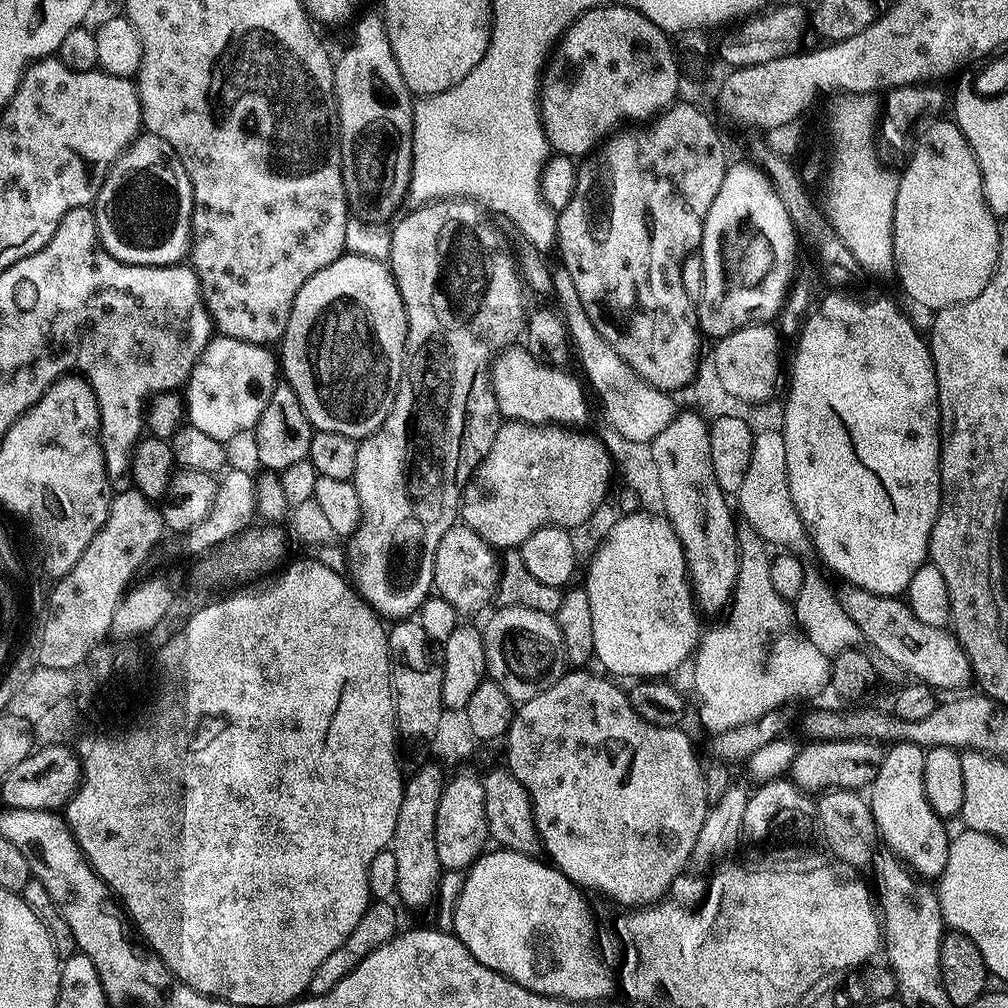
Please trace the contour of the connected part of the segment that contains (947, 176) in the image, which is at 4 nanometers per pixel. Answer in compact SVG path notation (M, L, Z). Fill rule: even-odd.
M951 119L936 120L924 128L924 133L912 148L908 165L898 176L894 206L894 276L900 279L904 292L916 304L939 310L978 298L990 282L998 262L1000 224L988 209L984 183L970 142Z

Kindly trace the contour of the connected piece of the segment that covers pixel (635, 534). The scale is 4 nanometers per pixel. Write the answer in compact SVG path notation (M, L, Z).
M647 510L629 512L619 517L621 520L608 532L608 537L600 544L600 549L592 556L588 564L588 577L582 580L582 587L588 592L590 598L590 614L594 618L594 656L605 668L605 673L632 674L640 676L636 678L664 678L667 672L672 672L684 659L691 657L698 647L698 637L701 635L702 627L696 621L698 617L697 607L694 605L694 597L690 589L688 579L688 565L684 563L684 551L680 545L678 534L672 528L672 523L663 515L651 516Z

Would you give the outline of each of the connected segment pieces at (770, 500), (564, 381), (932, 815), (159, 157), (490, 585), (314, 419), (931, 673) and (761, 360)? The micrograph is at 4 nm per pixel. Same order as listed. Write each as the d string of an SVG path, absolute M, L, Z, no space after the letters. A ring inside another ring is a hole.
M766 430L755 433L750 466L746 466L738 499L740 499L739 515L746 522L750 522L754 530L758 530L765 544L776 550L787 550L801 558L813 555L812 540L794 506L794 498L790 498L790 486L784 461L783 431Z
M504 346L495 353L490 364L492 392L500 408L501 417L523 420L528 424L576 426L588 416L588 404L584 401L585 385L567 376L559 367L541 362L528 352L527 347Z
M916 744L891 745L885 751L884 761L876 770L870 785L870 807L879 839L891 855L896 856L917 877L928 882L939 881L946 870L950 832L944 829L945 821L933 811L924 790L925 749Z
M150 131L137 135L104 173L94 201L100 244L114 258L151 268L176 266L189 255L192 243L192 187L175 150Z
M457 522L450 530L446 530L446 534L442 534L442 542L438 542L432 571L434 588L438 596L448 602L457 614L480 612L488 603L491 605L495 601L501 569L501 561L492 545L487 544L467 524Z
M345 254L318 270L298 290L284 338L278 344L278 364L283 379L298 394L298 402L302 402L302 410L315 431L330 430L363 438L382 426L394 406L404 374L407 337L408 315L389 265L382 260Z
M844 586L840 588L839 599L846 614L858 626L863 639L882 652L891 665L901 673L909 672L921 684L928 684L934 690L958 688L973 679L972 663L960 641L947 627L926 626L922 618L912 613L912 608L903 599L895 596L875 596L865 588Z
M748 325L730 335L721 337L712 356L719 386L725 396L733 396L742 403L762 404L777 394L776 383L780 380L780 352L778 336L771 325Z

